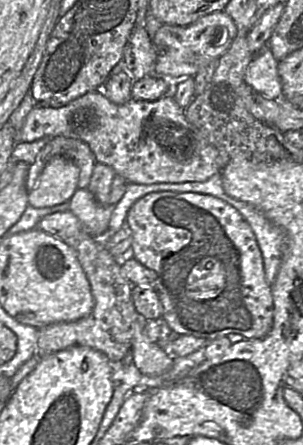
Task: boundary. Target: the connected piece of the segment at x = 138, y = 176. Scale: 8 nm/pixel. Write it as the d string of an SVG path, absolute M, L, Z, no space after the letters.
M98 90L86 93L60 108L33 107L22 128L17 132L17 141L33 142L43 137L64 136L81 140L89 145L97 163L110 166L116 173L133 184L204 182L222 170L232 159L219 151L185 116L185 109L166 95L155 101L132 98L122 105L114 104Z

